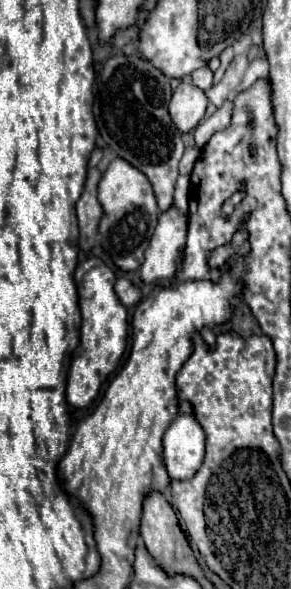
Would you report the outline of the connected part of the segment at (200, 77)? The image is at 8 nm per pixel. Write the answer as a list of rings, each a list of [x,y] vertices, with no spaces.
[[[203,66],[203,68],[199,68],[199,70],[195,70],[195,72],[191,74],[191,80],[193,80],[193,84],[195,84],[195,86],[199,86],[199,88],[207,90],[207,88],[211,88],[213,72],[209,70],[209,66]]]

